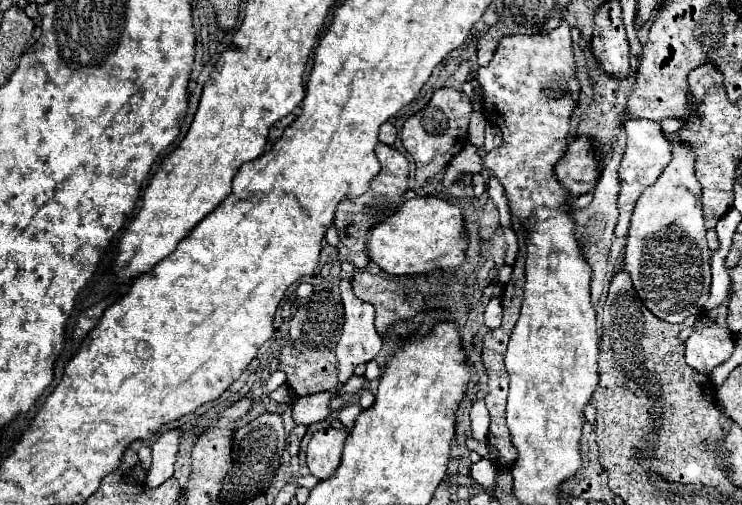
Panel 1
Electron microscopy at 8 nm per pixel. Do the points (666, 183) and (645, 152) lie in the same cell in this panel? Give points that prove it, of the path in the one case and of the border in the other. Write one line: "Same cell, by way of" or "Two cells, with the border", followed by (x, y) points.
Two cells, with the border (630, 224), (636, 201), (638, 201), (640, 195), (650, 185), (656, 182), (660, 173), (671, 161), (671, 145), (667, 140), (668, 137)

